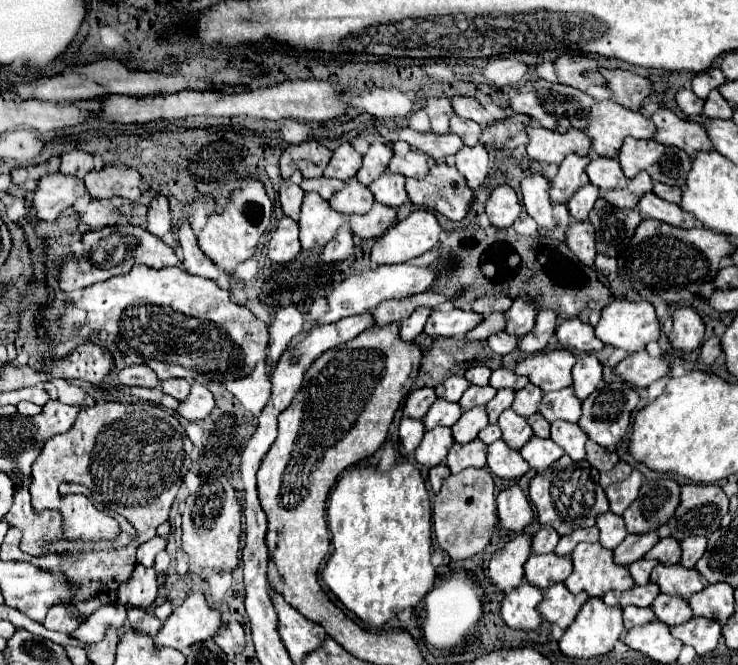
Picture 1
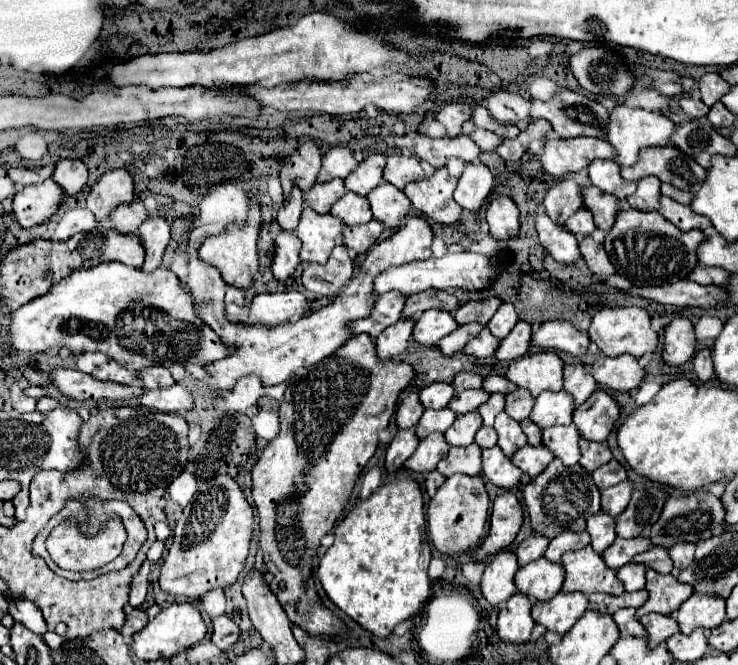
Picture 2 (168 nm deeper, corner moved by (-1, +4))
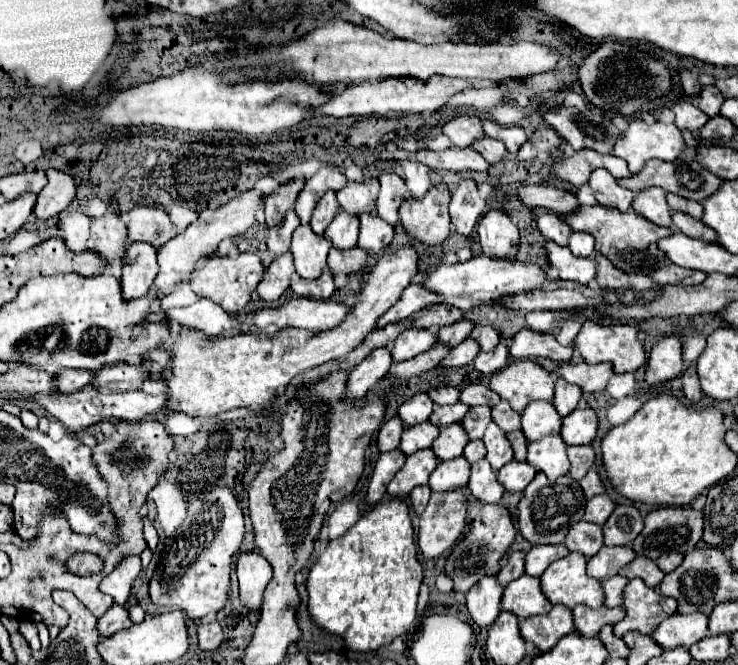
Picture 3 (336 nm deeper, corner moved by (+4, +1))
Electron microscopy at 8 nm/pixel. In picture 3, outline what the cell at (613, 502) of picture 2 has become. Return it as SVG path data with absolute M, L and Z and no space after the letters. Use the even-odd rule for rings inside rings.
M600 494L600 496L594 496L586 502L586 508L584 508L584 520L586 522L592 522L592 524L604 524L610 514L614 510L614 502L606 496L606 494Z

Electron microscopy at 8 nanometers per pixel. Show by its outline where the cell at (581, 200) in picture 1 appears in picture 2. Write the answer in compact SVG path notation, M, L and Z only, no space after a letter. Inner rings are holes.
M581 207L577 209L565 223L565 227L571 231L571 233L581 233L581 235L589 235L595 231L595 225L593 225L593 215L589 209Z

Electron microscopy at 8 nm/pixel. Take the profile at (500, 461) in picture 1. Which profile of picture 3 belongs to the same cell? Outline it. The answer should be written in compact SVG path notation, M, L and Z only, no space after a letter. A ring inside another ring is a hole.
M484 458L478 460L476 464L472 464L468 490L476 500L480 500L484 504L500 502L500 498L504 494L502 486L496 482L496 472L490 468L490 464Z

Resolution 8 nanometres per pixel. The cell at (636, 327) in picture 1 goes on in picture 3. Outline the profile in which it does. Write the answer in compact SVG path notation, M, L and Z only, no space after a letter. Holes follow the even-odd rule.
M586 320L574 338L574 348L582 354L584 362L588 364L600 364L600 362L610 362L614 374L622 372L636 372L644 362L644 346L638 340L638 330L628 324L614 324L614 326L602 326L596 324L594 320Z

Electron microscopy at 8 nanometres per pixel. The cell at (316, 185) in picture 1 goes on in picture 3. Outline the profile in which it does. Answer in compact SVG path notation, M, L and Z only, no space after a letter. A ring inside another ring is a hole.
M326 192L326 196L322 196L322 200L316 204L314 212L312 212L312 220L310 220L310 228L314 230L314 234L322 236L324 230L328 228L328 224L334 220L334 216L340 212L338 208L338 200L334 192Z

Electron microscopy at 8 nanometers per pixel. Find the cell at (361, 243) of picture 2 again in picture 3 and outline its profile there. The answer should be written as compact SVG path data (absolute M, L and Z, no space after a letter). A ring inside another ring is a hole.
M336 248L330 250L328 254L328 268L332 276L336 274L356 274L366 266L368 254L362 252L360 248L350 248L350 252L336 252Z

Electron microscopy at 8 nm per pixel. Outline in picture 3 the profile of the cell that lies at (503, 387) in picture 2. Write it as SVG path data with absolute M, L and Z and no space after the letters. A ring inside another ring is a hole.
M470 384L466 386L462 392L460 392L460 398L458 398L462 404L468 404L468 406L496 406L500 402L498 394L496 392L490 392L488 386L484 384Z

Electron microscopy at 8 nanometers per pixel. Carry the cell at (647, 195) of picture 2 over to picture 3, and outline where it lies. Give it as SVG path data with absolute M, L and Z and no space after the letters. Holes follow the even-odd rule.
M648 188L644 192L638 192L632 210L656 226L664 226L664 228L672 226L672 218L670 218L672 214L666 204L666 192L660 188Z

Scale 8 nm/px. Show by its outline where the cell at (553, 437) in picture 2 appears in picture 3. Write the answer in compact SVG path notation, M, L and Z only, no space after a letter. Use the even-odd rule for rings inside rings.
M544 436L542 440L530 442L526 462L532 464L536 472L546 474L550 482L556 482L556 478L564 476L570 468L566 460L566 444L560 436Z

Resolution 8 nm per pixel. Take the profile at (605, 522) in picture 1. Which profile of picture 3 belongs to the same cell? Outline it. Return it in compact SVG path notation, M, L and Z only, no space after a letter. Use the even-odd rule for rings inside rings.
M578 522L570 528L564 538L564 546L570 552L580 552L586 558L592 558L602 548L602 528L590 522Z

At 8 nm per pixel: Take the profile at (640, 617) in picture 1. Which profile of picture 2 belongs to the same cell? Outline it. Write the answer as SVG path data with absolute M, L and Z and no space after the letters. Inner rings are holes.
M623 607L613 617L615 617L615 623L619 625L619 629L621 629L623 635L647 635L647 629L635 617L635 609Z

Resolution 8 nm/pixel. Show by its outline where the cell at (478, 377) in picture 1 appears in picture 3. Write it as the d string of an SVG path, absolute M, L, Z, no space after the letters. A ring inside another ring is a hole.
M442 386L442 388L434 388L434 390L428 390L426 392L430 396L430 400L438 406L450 406L450 404L456 404L458 402L458 396L460 396L460 388L454 388L454 386Z

